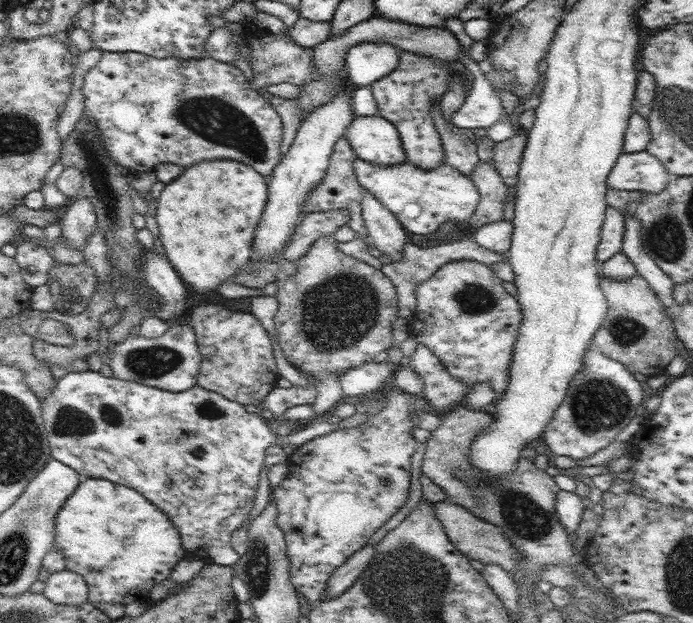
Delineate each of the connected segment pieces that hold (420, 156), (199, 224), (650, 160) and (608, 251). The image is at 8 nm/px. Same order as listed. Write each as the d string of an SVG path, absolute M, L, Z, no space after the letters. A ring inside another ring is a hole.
M399 49L398 54L400 61L396 69L369 86L378 104L378 114L398 129L408 161L426 170L440 167L445 151L430 108L444 96L459 68L451 71L448 64L438 58L404 49Z
M214 159L200 161L198 164L184 168L182 175L165 185L160 197L157 199L157 212L155 213L160 233L158 242L163 245L165 255L169 258L172 266L176 269L176 272L178 272L182 279L190 283L194 290L200 293L216 290L222 282L231 280L238 270L244 269L246 263L254 257L254 245L252 245L252 242L254 242L256 228L258 228L258 223L260 222L260 218L262 218L268 203L268 185L265 181L265 176L256 172L255 168L248 166L248 164L244 164L241 161Z
M647 150L622 153L610 174L608 188L623 191L644 191L656 194L662 192L671 175L654 155Z
M607 206L600 232L600 242L596 248L596 258L600 264L622 250L624 243L624 215L615 207Z

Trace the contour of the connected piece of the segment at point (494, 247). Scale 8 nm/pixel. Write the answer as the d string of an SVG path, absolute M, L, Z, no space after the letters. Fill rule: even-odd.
M503 218L498 222L484 224L478 228L473 235L470 235L480 245L484 246L490 252L496 254L505 254L512 244L512 233L514 224L512 221L505 221Z

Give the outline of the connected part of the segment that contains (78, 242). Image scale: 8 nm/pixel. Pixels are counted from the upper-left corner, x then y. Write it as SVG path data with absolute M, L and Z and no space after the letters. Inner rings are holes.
M78 196L65 207L58 223L62 228L61 237L74 250L82 251L86 240L97 228L97 216L90 200Z

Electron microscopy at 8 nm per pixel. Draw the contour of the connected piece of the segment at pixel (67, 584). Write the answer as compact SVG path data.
M66 568L52 572L45 581L44 596L54 604L78 605L88 601L89 590L83 576Z

